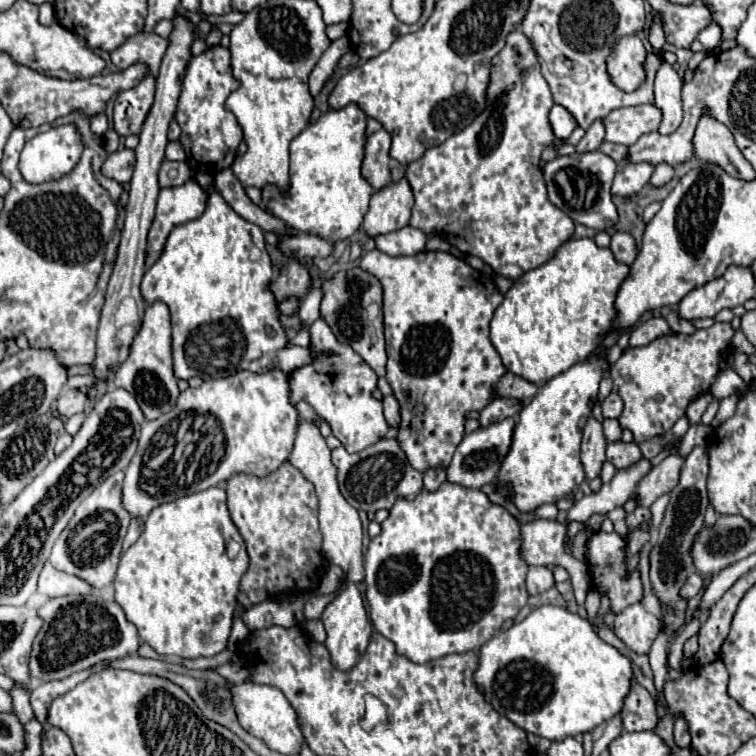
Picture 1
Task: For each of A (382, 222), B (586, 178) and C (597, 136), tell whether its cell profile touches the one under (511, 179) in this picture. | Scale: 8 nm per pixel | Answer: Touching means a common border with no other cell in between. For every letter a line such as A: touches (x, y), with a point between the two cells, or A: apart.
A: touches (413, 198)
B: touches (551, 201)
C: touches (581, 138)

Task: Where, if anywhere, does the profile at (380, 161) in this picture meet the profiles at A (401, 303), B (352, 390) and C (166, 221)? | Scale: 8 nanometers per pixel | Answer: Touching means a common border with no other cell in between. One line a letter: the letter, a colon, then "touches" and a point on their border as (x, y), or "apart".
A: apart
B: apart
C: apart

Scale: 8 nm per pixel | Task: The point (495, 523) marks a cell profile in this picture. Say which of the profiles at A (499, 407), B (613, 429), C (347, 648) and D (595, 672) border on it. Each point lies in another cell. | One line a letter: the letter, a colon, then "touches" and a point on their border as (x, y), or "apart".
A: apart
B: apart
C: touches (370, 621)
D: touches (488, 639)

